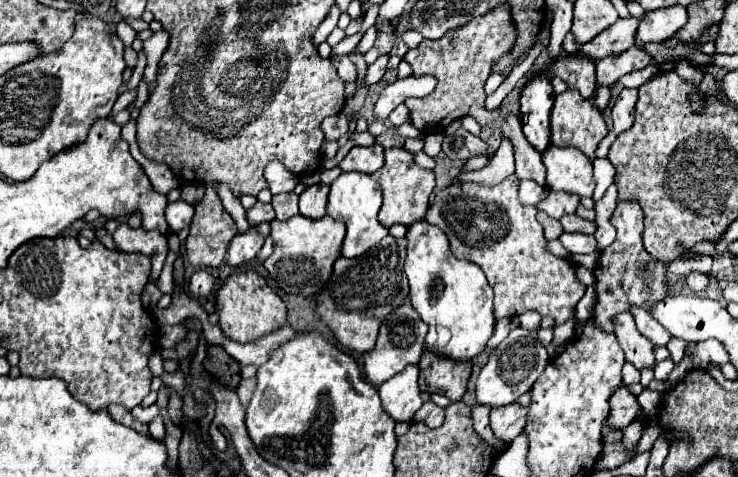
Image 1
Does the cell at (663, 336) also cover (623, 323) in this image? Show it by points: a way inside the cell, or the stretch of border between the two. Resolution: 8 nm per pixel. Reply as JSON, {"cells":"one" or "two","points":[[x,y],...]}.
{"cells":"two","points":[[627,311],[634,317],[637,329],[640,331],[640,334],[643,334],[646,338],[648,338],[648,340],[651,340],[655,345]]}

